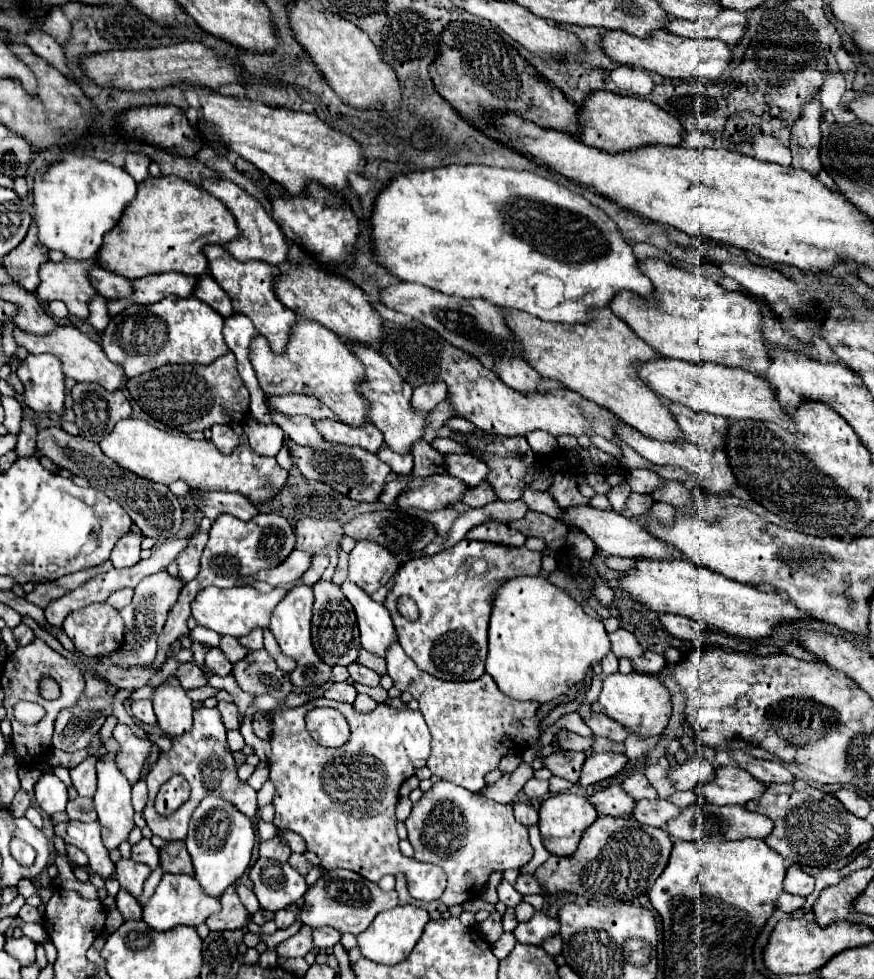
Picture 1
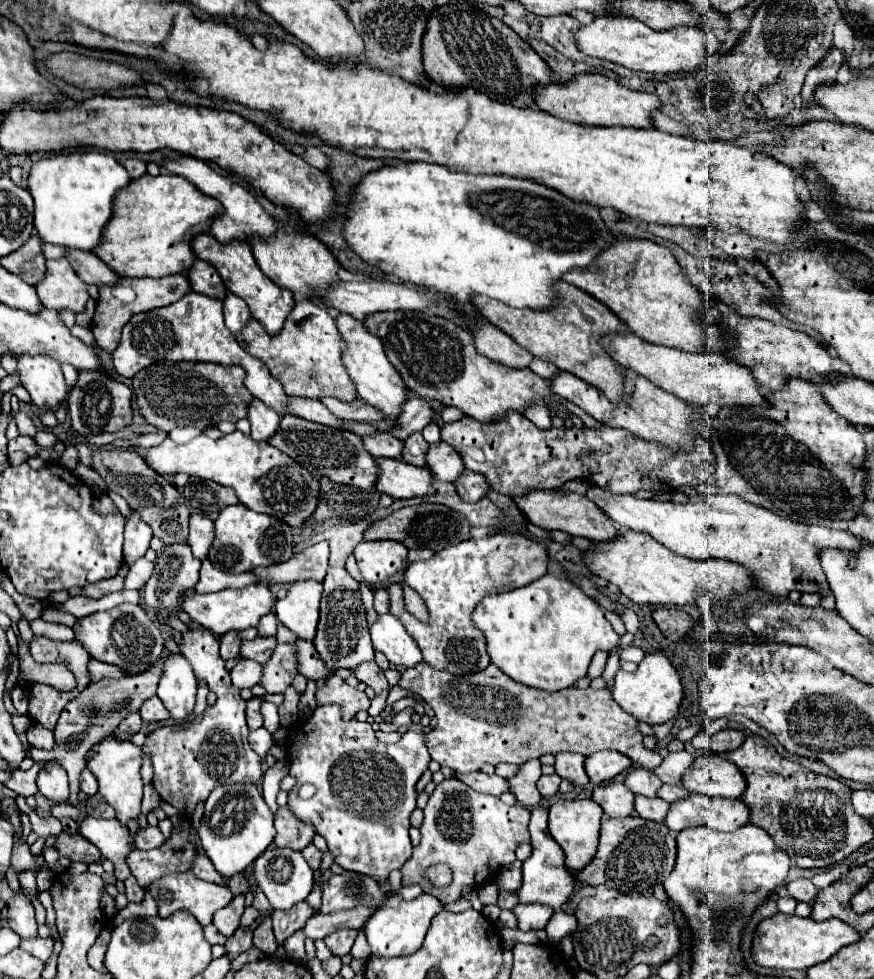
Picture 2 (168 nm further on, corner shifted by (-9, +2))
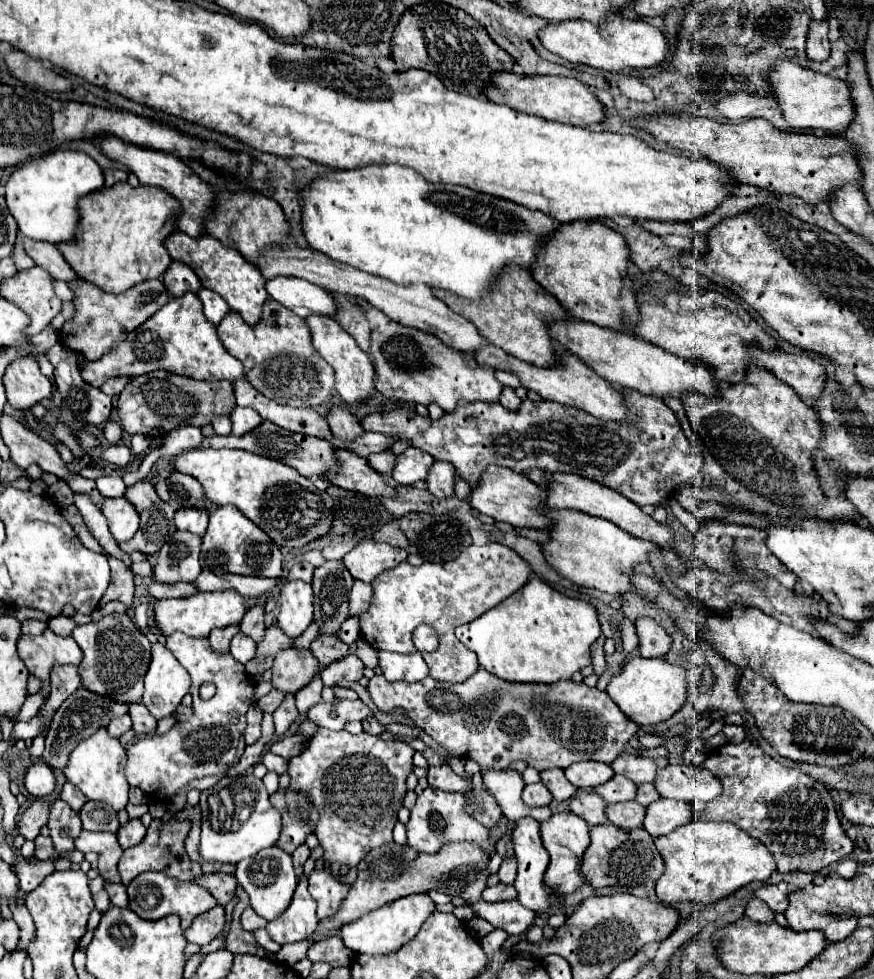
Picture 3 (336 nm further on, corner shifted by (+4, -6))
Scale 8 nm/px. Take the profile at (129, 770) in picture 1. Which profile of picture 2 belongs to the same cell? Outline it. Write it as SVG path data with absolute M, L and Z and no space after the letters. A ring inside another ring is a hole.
M135 712L135 714L129 714L129 716L119 724L119 730L121 730L121 732L135 734L135 732L141 730L141 724L143 724L143 720L141 720L141 716Z

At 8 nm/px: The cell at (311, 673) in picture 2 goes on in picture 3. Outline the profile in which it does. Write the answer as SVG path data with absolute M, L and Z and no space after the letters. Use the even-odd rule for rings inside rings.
M316 674L312 678L312 682L308 682L304 688L300 688L296 692L296 706L300 710L300 714L308 712L308 706L314 706L316 702L320 702L320 692L322 692L322 678L320 674Z

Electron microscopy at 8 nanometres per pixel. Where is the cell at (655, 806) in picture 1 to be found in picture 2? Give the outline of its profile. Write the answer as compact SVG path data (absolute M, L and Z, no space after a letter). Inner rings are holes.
M635 796L635 812L653 822L663 822L665 814L669 810L669 802L661 798L647 798L647 796Z

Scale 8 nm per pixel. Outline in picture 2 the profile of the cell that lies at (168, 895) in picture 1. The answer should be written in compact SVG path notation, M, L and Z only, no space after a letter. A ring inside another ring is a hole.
M173 872L173 874L167 874L167 876L159 878L157 882L149 884L147 890L153 894L161 918L167 918L167 916L171 916L177 910L189 910L197 918L197 922L201 926L211 924L213 912L219 910L219 908L225 908L233 900L233 894L229 892L229 888L225 888L221 884L213 884L213 882L199 880L191 872L179 872L179 874Z

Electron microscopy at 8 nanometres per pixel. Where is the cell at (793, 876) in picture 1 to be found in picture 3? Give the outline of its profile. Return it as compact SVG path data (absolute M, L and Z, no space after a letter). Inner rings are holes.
M780 882L776 886L762 886L756 890L756 896L764 900L774 912L784 912L788 908L788 884Z

